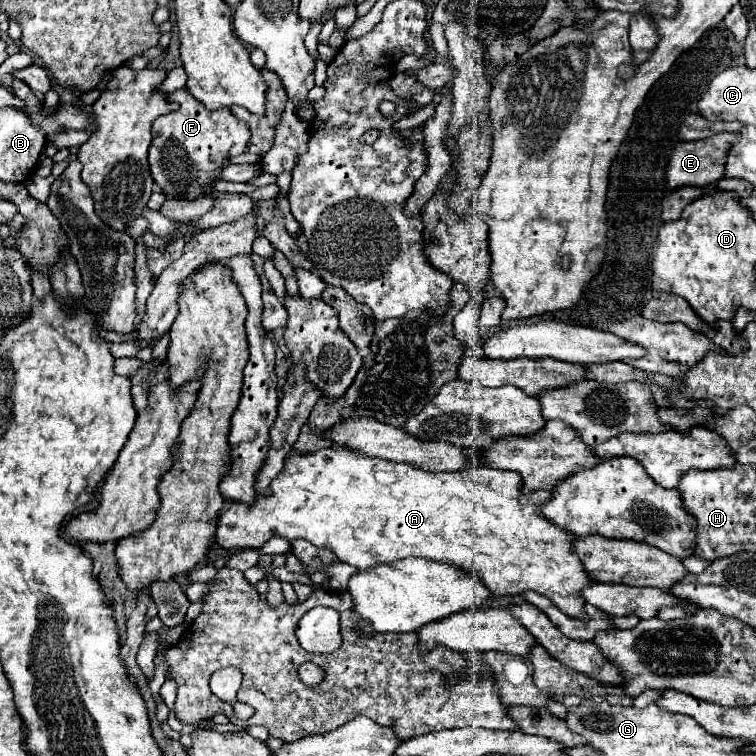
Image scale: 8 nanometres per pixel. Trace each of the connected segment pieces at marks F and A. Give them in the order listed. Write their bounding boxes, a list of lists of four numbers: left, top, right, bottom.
[[149,89,249,201],[217,447,589,617]]

